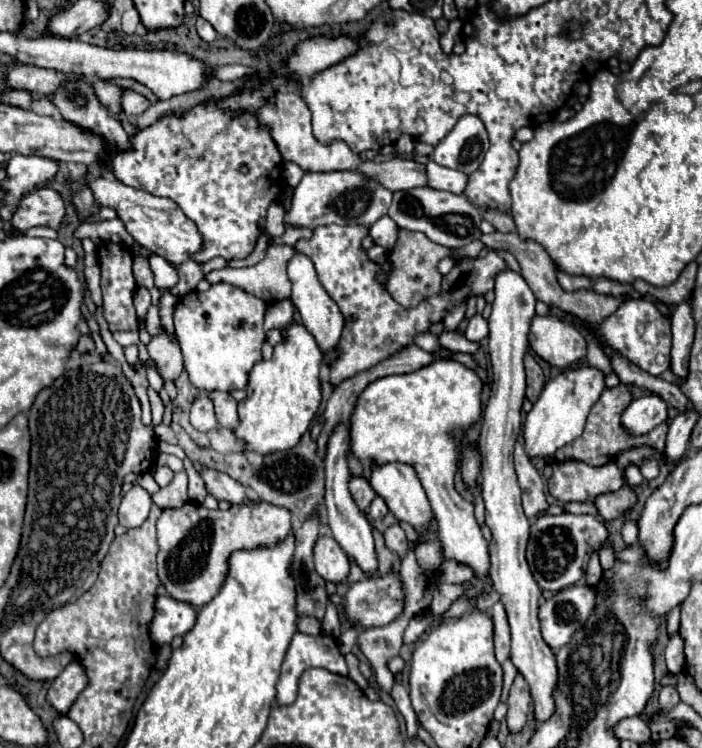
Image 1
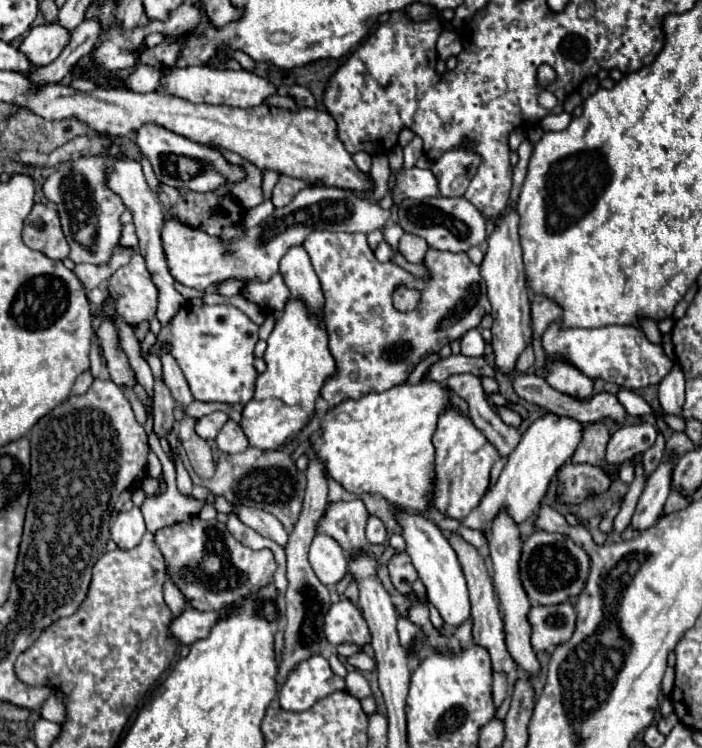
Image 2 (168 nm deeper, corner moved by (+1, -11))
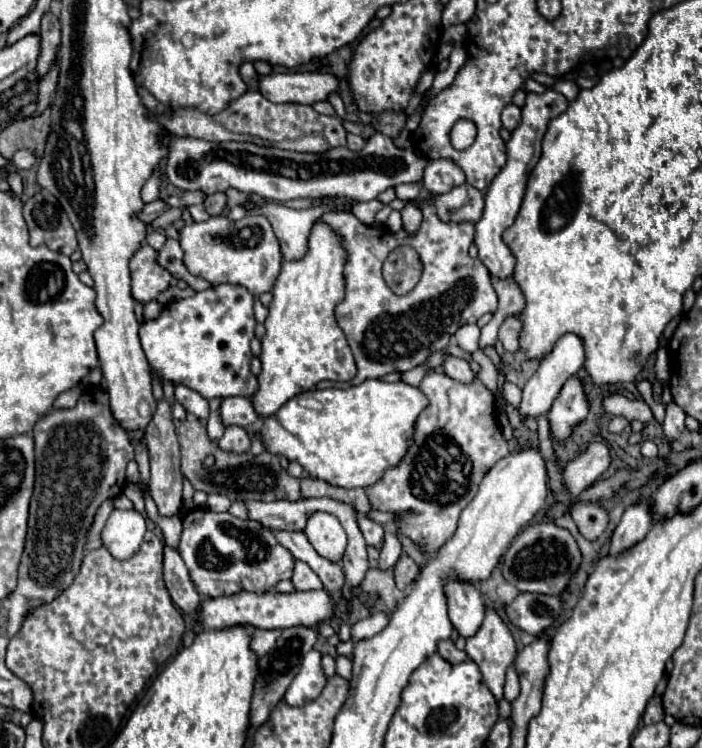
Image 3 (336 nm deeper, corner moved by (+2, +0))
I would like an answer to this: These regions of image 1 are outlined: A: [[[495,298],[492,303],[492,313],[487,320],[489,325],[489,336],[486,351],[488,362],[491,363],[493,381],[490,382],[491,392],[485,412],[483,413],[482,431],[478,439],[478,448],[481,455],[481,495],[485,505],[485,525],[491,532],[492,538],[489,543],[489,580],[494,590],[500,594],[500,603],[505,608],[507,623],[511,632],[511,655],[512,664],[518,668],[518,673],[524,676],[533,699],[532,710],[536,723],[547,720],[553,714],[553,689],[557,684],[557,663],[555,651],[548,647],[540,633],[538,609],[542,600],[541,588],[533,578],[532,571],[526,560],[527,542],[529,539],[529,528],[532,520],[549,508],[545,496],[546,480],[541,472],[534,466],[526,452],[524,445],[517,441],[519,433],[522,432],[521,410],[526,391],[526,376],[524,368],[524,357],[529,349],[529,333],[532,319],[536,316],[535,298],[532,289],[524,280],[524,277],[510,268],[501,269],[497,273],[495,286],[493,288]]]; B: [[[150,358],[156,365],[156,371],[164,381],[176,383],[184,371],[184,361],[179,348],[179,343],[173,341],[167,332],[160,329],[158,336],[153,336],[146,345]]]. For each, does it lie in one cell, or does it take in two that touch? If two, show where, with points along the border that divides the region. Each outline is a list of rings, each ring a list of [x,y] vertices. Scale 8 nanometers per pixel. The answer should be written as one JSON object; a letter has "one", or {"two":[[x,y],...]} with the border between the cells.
{"A":{"two":[[516,440],[512,448],[512,462],[520,489],[521,505],[524,514],[531,520]]},"B":"one"}

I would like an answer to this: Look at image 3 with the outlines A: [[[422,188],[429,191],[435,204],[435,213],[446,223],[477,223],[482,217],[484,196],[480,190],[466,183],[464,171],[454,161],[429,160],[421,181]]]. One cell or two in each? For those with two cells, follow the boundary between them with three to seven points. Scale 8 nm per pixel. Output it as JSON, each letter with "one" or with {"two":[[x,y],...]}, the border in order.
{"A":{"two":[[465,183],[456,185],[448,191],[437,192],[433,195]]}}

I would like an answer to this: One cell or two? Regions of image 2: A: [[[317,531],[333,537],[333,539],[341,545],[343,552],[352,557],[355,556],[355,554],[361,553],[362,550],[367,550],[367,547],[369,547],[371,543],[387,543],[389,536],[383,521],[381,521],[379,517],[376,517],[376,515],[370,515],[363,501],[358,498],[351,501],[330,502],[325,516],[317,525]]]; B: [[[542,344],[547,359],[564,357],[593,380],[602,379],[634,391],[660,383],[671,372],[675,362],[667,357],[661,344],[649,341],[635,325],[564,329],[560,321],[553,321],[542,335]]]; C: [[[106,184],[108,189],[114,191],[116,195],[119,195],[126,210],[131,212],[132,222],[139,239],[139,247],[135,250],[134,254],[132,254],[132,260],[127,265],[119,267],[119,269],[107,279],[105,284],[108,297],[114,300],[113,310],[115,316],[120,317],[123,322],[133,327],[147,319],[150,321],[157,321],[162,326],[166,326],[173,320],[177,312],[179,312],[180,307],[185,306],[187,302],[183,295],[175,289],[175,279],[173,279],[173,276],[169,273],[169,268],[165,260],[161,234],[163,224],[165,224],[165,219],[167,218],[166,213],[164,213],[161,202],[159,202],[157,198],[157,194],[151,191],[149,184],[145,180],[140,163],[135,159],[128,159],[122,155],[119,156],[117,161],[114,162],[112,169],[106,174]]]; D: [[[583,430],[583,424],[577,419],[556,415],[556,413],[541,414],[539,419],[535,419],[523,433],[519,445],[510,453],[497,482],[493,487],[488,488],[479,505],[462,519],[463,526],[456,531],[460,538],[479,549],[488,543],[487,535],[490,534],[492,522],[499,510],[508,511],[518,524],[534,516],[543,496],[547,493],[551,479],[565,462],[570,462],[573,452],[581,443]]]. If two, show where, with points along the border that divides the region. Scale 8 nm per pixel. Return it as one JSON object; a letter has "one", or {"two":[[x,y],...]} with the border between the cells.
{"A":{"two":[[370,515],[365,526],[365,538],[370,543]]},"B":"one","C":{"two":[[136,249],[142,256],[149,272],[150,280],[157,289],[155,320]]},"D":{"two":[[463,526],[466,525],[471,529],[481,529],[486,535]]}}

